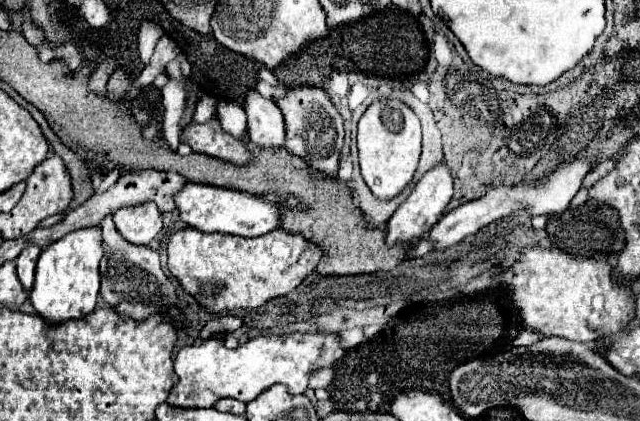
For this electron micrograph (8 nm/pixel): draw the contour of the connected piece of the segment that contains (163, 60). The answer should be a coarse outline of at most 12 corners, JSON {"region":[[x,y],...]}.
{"region":[[167,35],[159,39],[151,61],[135,77],[137,87],[153,83],[177,53]]}

